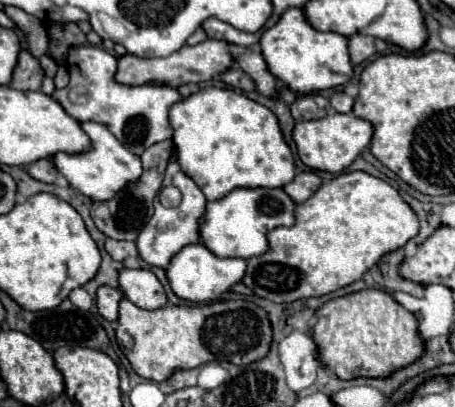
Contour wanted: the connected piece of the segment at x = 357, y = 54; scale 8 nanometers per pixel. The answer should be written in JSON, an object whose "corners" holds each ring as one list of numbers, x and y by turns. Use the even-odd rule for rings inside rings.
{"corners":[[353,34,349,40,349,56,353,64,361,64,377,54,383,54,387,50,387,44,381,38,371,38,363,34]]}

